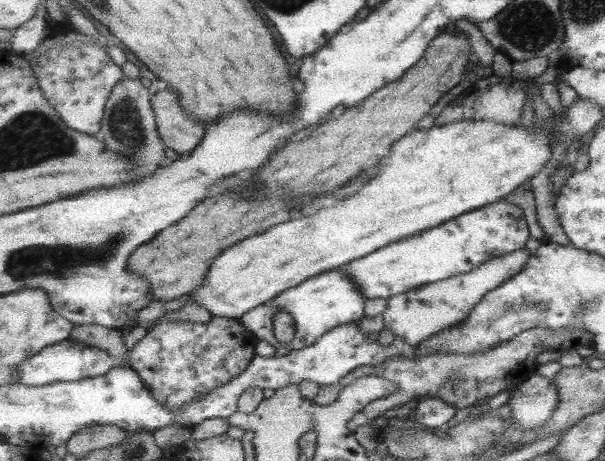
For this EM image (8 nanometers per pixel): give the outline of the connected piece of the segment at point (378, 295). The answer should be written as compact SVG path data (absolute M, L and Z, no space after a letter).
M500 201L455 217L420 235L412 235L406 241L388 244L369 256L345 264L342 270L353 279L367 299L388 300L421 285L470 273L484 261L524 248L528 238L522 210L512 203Z

